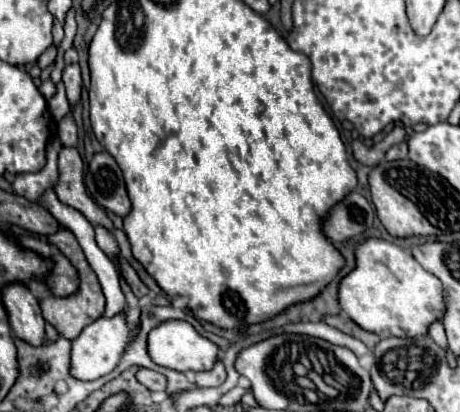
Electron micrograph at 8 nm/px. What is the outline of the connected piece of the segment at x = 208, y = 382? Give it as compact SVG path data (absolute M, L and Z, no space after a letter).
M218 360L212 370L208 370L208 372L198 372L198 374L196 374L196 384L198 384L198 386L220 386L222 374L224 374L224 364Z

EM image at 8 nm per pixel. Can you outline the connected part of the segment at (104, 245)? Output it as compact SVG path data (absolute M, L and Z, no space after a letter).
M96 228L96 244L100 246L100 250L104 250L106 256L110 256L110 252L118 252L114 236L110 236L110 232L102 232L102 228Z

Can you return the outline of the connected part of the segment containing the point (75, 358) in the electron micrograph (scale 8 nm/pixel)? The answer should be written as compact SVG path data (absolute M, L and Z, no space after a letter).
M126 310L114 314L112 318L100 316L88 324L78 338L72 340L72 376L78 380L96 380L104 374L110 374L120 362L122 352L130 340L130 324L126 320Z

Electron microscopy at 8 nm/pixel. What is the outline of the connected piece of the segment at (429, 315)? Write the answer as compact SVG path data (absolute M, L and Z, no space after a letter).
M368 238L358 244L358 248L354 250L354 258L354 270L346 274L338 284L338 304L360 328L376 334L380 334L382 330L390 330L392 336L424 336L428 334L430 324L436 318L442 318L442 284L434 274L426 272L410 252L388 240Z

